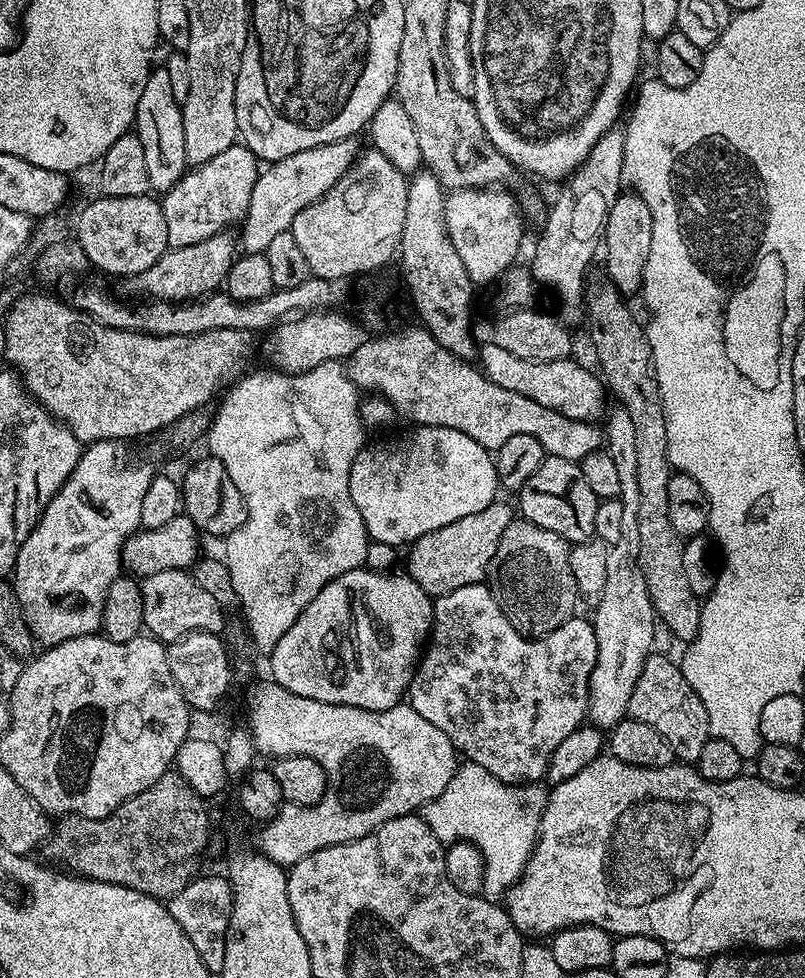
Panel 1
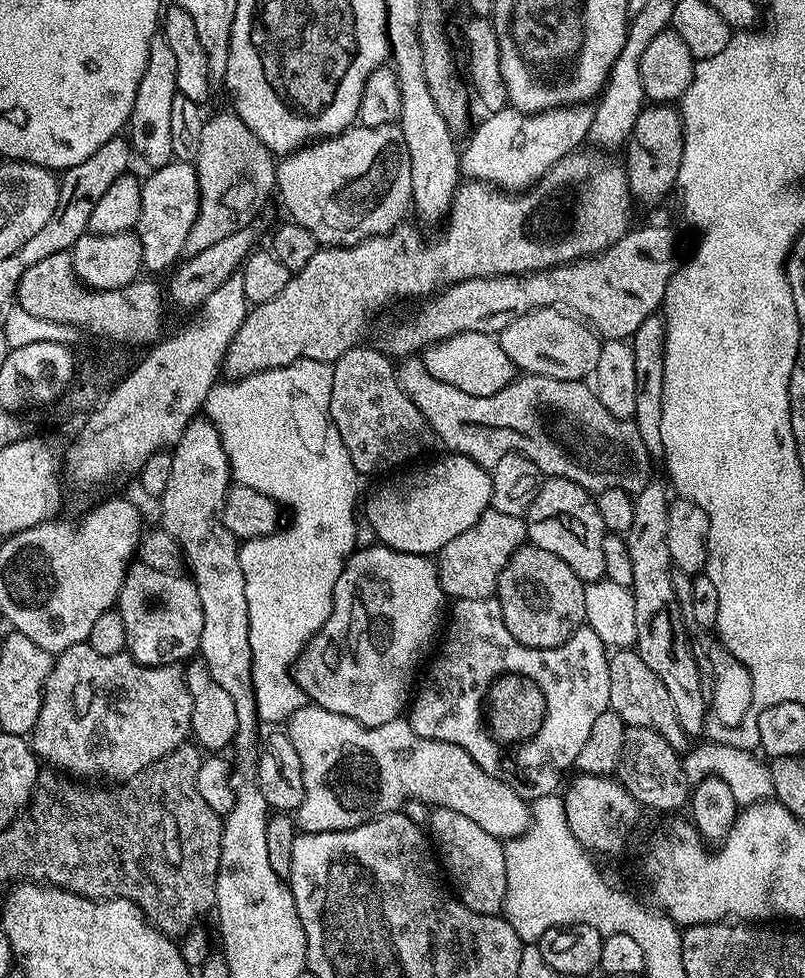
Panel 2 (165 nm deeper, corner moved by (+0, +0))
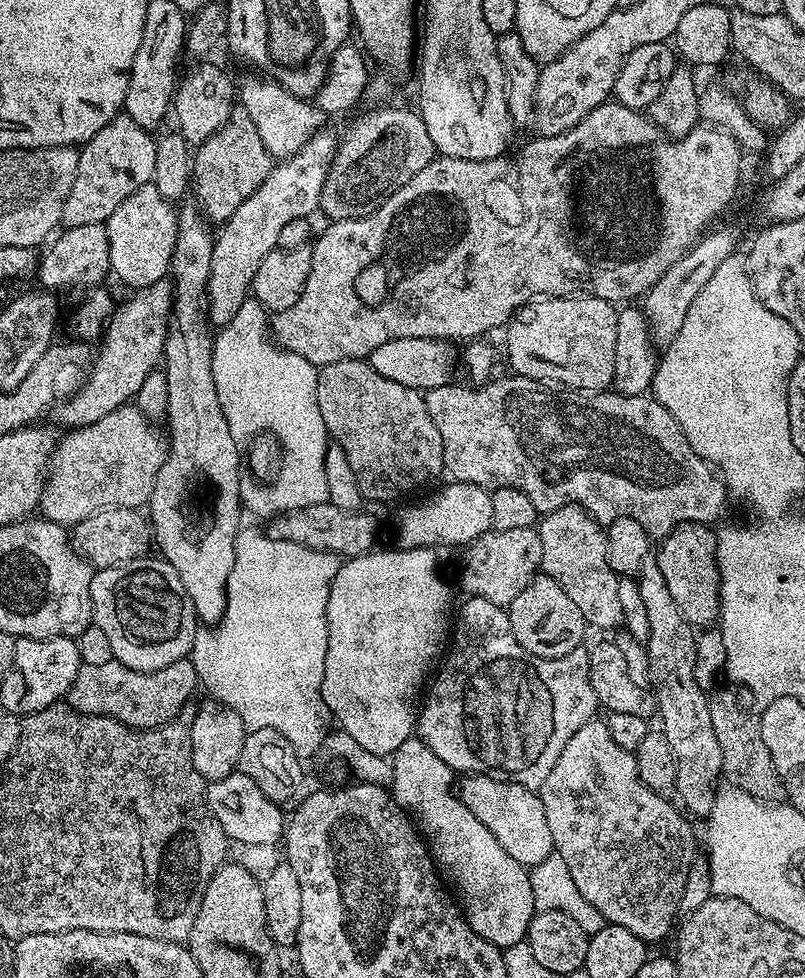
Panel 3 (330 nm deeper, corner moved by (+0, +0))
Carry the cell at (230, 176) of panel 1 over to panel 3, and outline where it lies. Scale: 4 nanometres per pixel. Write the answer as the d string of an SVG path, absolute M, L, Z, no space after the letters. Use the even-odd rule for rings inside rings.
M144 184L110 218L106 221L108 237L110 238L110 272L113 277L117 276L124 284L129 284L129 289L145 288L154 282L165 279L169 275L174 254L174 242L178 234L178 208L173 201L165 198L154 185Z

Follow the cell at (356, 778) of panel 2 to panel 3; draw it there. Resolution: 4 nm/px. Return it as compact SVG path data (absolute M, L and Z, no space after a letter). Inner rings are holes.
M468 774L459 781L458 795L462 803L468 807L470 814L498 838L498 846L510 854L519 864L531 866L542 862L553 855L550 826L546 822L546 810L542 806L539 795L531 788L523 788L521 784L512 784L508 780L498 780L494 776Z

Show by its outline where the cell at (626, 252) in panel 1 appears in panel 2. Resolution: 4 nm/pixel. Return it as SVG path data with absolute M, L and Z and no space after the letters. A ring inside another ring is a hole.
M652 102L649 103L645 108L638 114L638 122L634 122L634 130L628 135L628 143L626 145L626 153L628 157L623 157L622 163L624 166L624 172L628 175L628 189L632 192L633 197L637 201L640 200L644 204L656 204L664 195L669 191L670 193L676 187L676 179L678 178L678 166L682 166L682 146L684 145L684 124L680 121L680 113L671 103L668 102Z

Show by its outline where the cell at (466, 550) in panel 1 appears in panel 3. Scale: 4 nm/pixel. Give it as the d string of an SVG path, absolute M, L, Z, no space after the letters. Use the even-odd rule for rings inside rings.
M535 527L526 530L491 530L481 534L463 549L460 584L468 596L486 598L486 602L506 606L526 590L528 583L541 571L542 538Z

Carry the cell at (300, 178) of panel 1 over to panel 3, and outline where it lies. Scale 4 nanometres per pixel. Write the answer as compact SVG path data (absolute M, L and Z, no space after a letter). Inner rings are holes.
M165 278L145 288L135 289L131 295L108 319L108 326L99 345L100 352L98 348L83 384L74 395L60 401L53 409L52 418L64 425L62 427L84 428L122 405L135 401L146 376L164 360L168 319L172 313L171 279Z

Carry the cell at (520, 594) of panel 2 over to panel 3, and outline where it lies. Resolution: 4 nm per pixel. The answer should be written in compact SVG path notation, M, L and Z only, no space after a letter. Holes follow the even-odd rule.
M538 574L514 598L514 602L506 605L510 618L510 626L514 630L514 638L522 647L538 658L558 658L570 654L575 648L581 647L585 642L584 631L586 625L578 606L566 595L566 590L554 582L554 578Z

